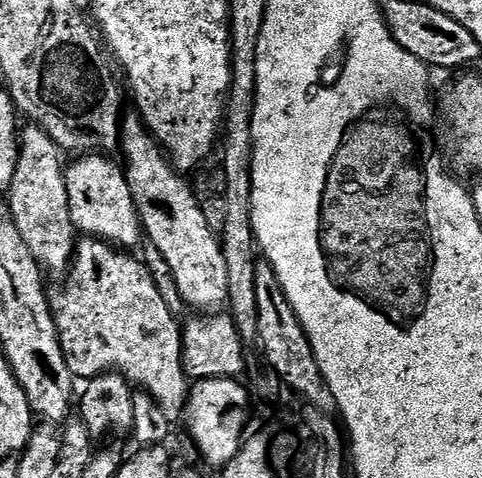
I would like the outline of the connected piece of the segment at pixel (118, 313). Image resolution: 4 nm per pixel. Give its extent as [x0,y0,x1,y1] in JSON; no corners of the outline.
[51,236,189,415]

